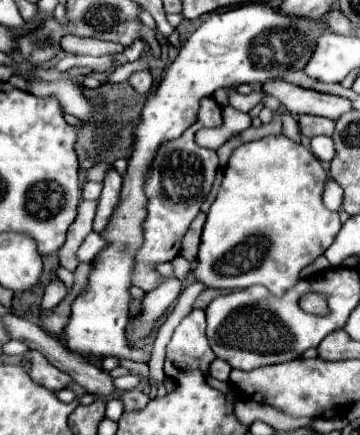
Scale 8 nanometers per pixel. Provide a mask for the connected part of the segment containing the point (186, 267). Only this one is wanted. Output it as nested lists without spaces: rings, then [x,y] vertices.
[[[178,255],[172,261],[174,275],[177,279],[184,279],[191,271],[191,263],[187,261],[183,256]]]

